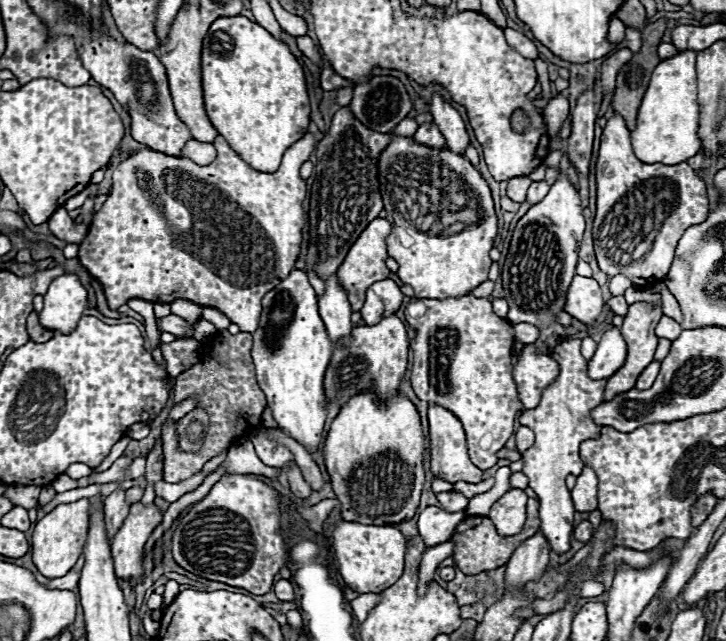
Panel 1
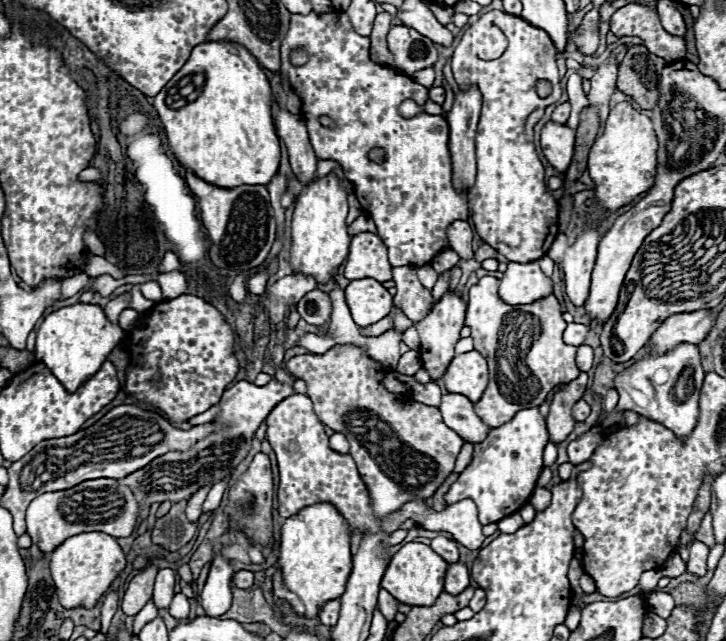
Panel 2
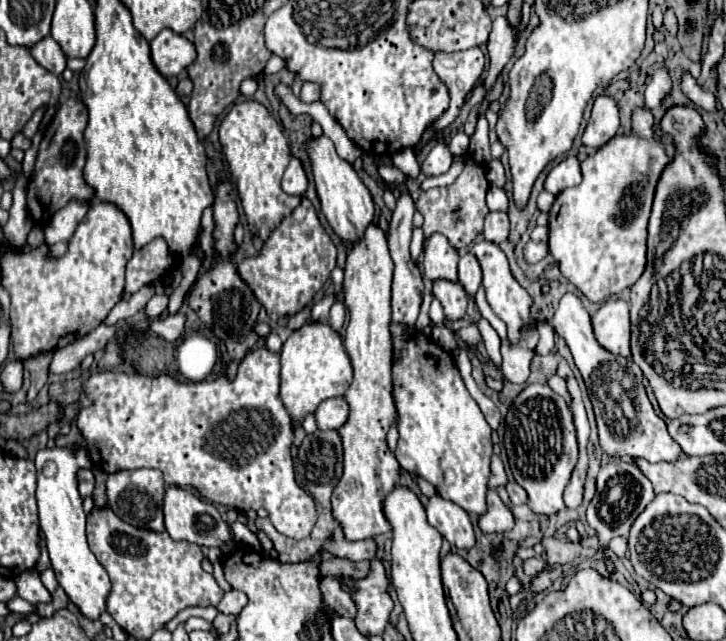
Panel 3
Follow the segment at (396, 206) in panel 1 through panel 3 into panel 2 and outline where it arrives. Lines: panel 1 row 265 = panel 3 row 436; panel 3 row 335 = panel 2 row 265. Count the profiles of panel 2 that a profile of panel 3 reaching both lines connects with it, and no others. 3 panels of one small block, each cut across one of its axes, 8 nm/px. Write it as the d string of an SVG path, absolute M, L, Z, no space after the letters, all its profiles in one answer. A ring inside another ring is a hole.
M334 10L330 14L316 14L316 12L310 12L306 16L300 16L300 14L292 14L290 18L290 28L288 28L288 34L286 38L282 40L282 76L288 80L288 84L292 86L292 90L300 96L302 100L302 116L306 120L306 126L308 126L308 132L310 132L310 142L314 146L314 152L318 156L318 160L336 160L344 166L344 174L346 178L354 184L354 190L362 208L366 210L366 214L374 220L374 224L378 226L378 236L382 238L382 242L386 244L388 248L388 258L390 258L390 264L392 266L402 266L402 264L410 264L410 266L424 266L428 264L438 252L442 252L444 248L448 248L448 240L446 240L446 228L454 222L454 220L468 220L468 196L466 194L458 194L454 188L452 188L452 162L450 162L450 152L448 152L448 124L442 116L432 116L432 114L426 114L426 112L418 112L416 116L412 118L402 118L398 108L404 100L414 100L416 104L424 104L428 100L428 88L416 84L412 78L408 76L402 76L398 72L394 72L394 68L386 68L386 66L378 66L370 60L370 52L368 52L368 38L366 36L360 36L354 32L346 12L342 10ZM298 46L304 46L306 52L308 52L308 62L304 66L292 66L290 64L290 50L292 48L298 48ZM320 116L330 116L334 122L336 122L336 128L330 130L330 128L324 128L320 126L318 118Z

